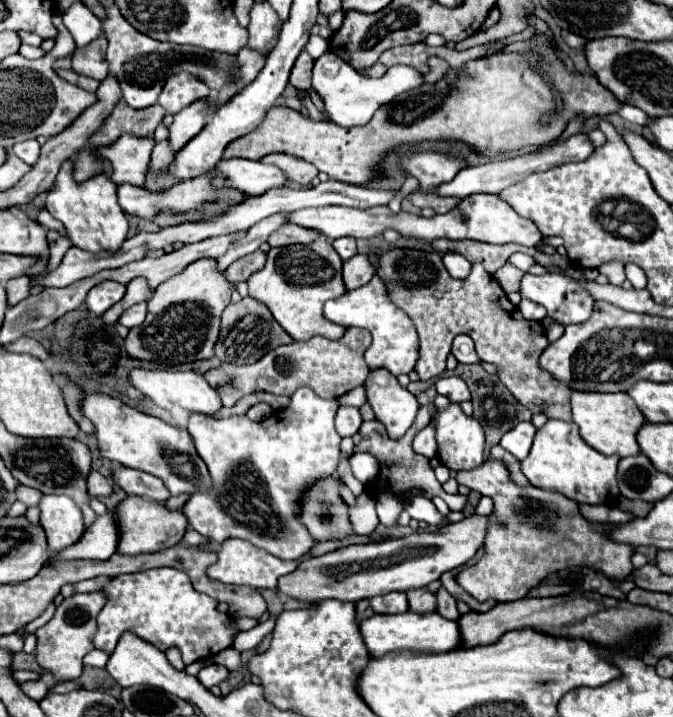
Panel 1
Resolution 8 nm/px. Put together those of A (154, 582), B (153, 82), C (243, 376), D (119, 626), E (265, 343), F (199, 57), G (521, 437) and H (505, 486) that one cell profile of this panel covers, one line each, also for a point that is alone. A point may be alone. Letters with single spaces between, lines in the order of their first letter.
A D
B F
C
E
G
H

